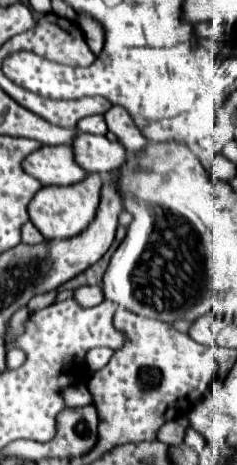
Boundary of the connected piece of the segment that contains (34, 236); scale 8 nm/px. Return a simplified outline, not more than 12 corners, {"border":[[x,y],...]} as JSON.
{"border":[[27,221],[21,231],[23,243],[41,243],[43,235]]}

